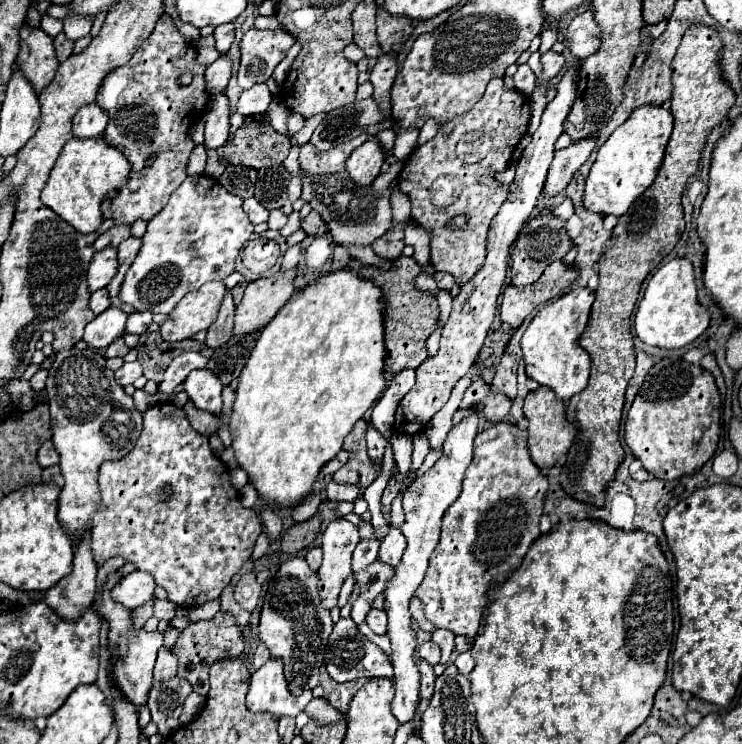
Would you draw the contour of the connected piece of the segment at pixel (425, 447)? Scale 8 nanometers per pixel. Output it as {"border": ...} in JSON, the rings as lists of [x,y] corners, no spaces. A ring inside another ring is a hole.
{"border":[[[424,433],[416,435],[416,437],[414,437],[414,455],[412,455],[414,469],[418,469],[418,467],[422,465],[424,457],[428,455],[428,451],[430,451],[430,445],[428,445],[428,439],[426,439],[426,435],[424,435]]]}

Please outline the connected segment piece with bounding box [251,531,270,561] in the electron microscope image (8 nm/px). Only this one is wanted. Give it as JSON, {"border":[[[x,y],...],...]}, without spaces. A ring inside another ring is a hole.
{"border":[[[263,531],[256,540],[254,551],[251,556],[252,560],[256,561],[261,558],[268,551],[269,547],[270,539],[267,533]]]}

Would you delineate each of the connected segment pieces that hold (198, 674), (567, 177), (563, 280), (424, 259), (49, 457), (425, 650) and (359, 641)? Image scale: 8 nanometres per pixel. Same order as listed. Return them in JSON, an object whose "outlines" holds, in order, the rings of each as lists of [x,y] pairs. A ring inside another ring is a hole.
{"outlines":[[[[220,611],[216,613],[216,617],[208,619],[208,621],[198,621],[198,623],[192,623],[188,625],[174,649],[172,649],[180,661],[178,665],[178,675],[188,679],[192,689],[200,695],[208,695],[208,689],[210,689],[210,683],[208,683],[208,669],[210,665],[216,661],[216,659],[226,659],[226,657],[240,657],[240,653],[244,651],[244,635],[242,635],[242,629],[238,627],[236,619],[232,613],[226,613],[226,611]]],[[[596,137],[584,139],[584,143],[572,143],[570,147],[556,151],[554,161],[550,163],[550,169],[548,169],[548,179],[546,179],[544,191],[542,191],[544,207],[552,207],[552,203],[548,203],[548,201],[554,199],[556,195],[564,193],[564,189],[568,187],[568,183],[572,181],[576,171],[588,161],[594,145],[596,145]]],[[[556,261],[546,267],[544,275],[526,287],[508,285],[502,293],[502,305],[500,305],[500,319],[508,323],[512,329],[518,329],[522,321],[538,307],[554,297],[558,293],[566,291],[578,277],[578,271],[574,267],[564,267],[562,261]]],[[[410,223],[406,227],[406,243],[414,247],[412,257],[424,269],[430,261],[430,235],[428,235],[428,231],[416,223]]],[[[52,441],[42,443],[42,447],[38,449],[38,463],[40,463],[40,467],[56,465],[58,459],[60,459],[60,453],[54,449],[54,443]]],[[[428,641],[428,643],[420,645],[420,649],[418,649],[418,657],[424,659],[426,663],[430,663],[430,665],[436,665],[436,663],[440,663],[440,647],[438,647],[436,643]]],[[[348,617],[348,619],[340,619],[328,639],[328,647],[324,653],[324,661],[326,661],[326,669],[328,675],[338,681],[338,683],[346,683],[358,677],[392,677],[392,663],[390,657],[374,643],[370,643],[356,627],[356,623]]]]}

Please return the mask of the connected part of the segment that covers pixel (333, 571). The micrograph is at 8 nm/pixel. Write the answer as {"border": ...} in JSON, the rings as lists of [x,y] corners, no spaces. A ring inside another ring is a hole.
{"border":[[[344,519],[332,521],[322,535],[324,559],[318,569],[318,589],[322,605],[328,611],[336,607],[342,583],[348,575],[352,575],[350,561],[358,541],[358,527]]]}

